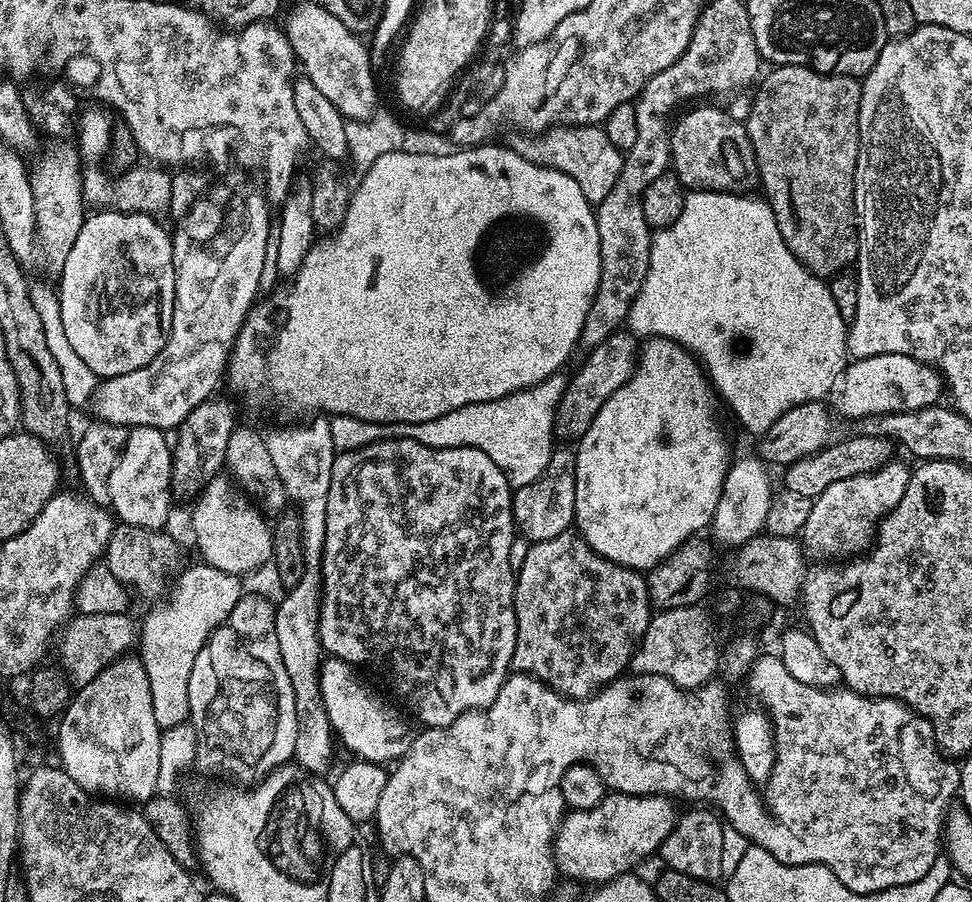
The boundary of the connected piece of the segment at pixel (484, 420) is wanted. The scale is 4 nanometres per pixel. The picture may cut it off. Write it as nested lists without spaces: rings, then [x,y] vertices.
[[[559,370],[532,387],[514,391],[499,399],[467,404],[442,414],[439,447],[478,448],[506,474],[513,489],[528,485],[541,476],[554,449],[556,408],[564,396],[569,377]]]

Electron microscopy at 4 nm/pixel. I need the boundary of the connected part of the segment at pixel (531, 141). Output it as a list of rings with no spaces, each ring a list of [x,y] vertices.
[[[553,125],[536,137],[530,134],[516,136],[511,140],[510,147],[520,157],[574,178],[574,182],[581,187],[582,194],[594,206],[604,200],[620,174],[623,153],[612,144],[603,127],[599,125]]]

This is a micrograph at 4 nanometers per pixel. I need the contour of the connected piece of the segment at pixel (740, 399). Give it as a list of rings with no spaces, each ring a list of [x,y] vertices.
[[[692,190],[687,195],[688,197],[682,200],[678,208],[680,217],[673,224],[666,225],[661,232],[656,230],[651,233],[649,266],[644,280],[640,282],[640,292],[633,298],[629,308],[626,328],[640,338],[661,336],[667,340],[673,340],[674,343],[680,344],[693,353],[700,361],[719,399],[723,403],[725,400],[732,407],[733,414],[740,419],[740,424],[746,431],[753,432],[753,437],[759,438],[766,430],[770,430],[770,426],[774,426],[774,422],[778,422],[782,414],[786,414],[786,410],[804,404],[808,400],[823,401],[837,387],[840,374],[844,371],[846,361],[849,359],[848,324],[842,318],[842,314],[838,314],[838,306],[834,306],[834,298],[830,294],[827,283],[821,277],[812,275],[806,266],[802,266],[802,262],[798,262],[798,258],[790,254],[786,242],[782,242],[778,222],[774,218],[772,207],[768,205],[767,199],[759,195],[756,197],[756,194],[711,190]]]

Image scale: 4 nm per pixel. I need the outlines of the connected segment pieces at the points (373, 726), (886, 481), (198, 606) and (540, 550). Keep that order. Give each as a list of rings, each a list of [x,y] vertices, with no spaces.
[[[328,658],[321,663],[320,696],[324,699],[324,713],[335,739],[339,743],[341,740],[353,752],[353,757],[387,765],[407,752],[412,744],[413,733],[408,732],[406,725],[400,724],[405,713],[387,704],[366,681],[360,680],[359,674],[353,665],[344,660]]]
[[[893,458],[872,472],[842,478],[842,482],[826,486],[822,494],[814,497],[804,529],[798,533],[805,553],[820,562],[836,562],[861,555],[873,543],[880,520],[902,502],[902,494],[906,494],[911,477],[912,468],[899,458]]]
[[[196,562],[193,568],[188,568],[176,580],[176,585],[171,585],[167,593],[165,604],[157,603],[152,613],[144,620],[144,625],[138,628],[138,655],[144,661],[144,669],[150,678],[150,702],[154,706],[154,718],[160,729],[183,724],[188,720],[188,679],[190,670],[194,666],[194,658],[209,643],[208,635],[216,627],[227,621],[230,610],[240,601],[242,589],[241,581],[235,576],[226,574],[214,566],[203,562]]]
[[[576,530],[538,541],[529,548],[515,573],[516,645],[512,668],[535,676],[561,696],[583,700],[631,665],[636,646],[646,634],[646,626],[654,615],[654,605],[648,596],[648,581],[637,569],[599,556]]]

